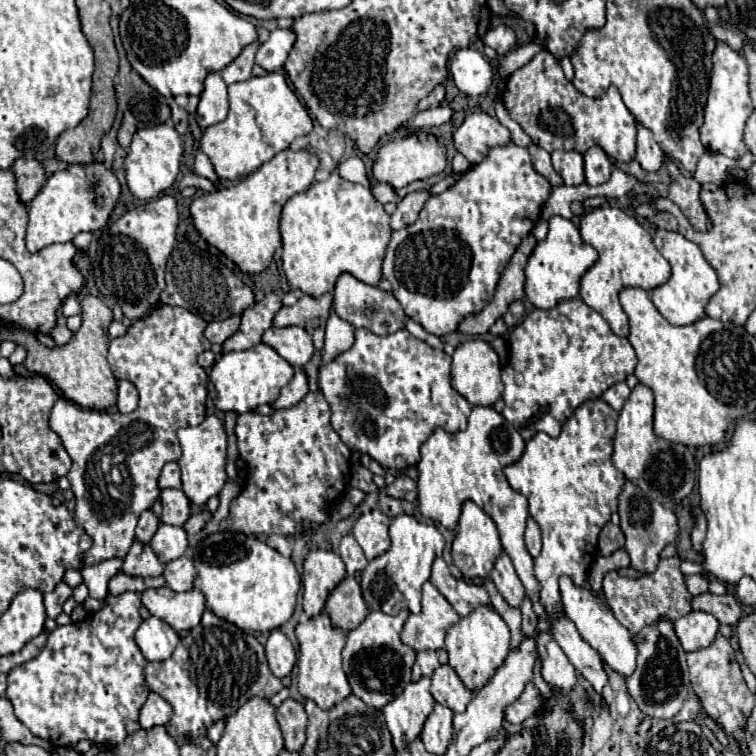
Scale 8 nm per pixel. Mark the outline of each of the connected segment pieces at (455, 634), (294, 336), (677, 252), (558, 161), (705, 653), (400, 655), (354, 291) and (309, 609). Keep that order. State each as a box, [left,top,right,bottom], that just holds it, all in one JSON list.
[[445,606,509,692],[263,326,315,370],[651,228,719,326],[551,150,585,186],[687,634,753,742],[343,608,415,708],[333,272,407,336],[303,550,345,616]]

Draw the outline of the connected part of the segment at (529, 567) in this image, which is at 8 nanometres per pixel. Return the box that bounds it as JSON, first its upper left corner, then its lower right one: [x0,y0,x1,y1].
[417,406,547,618]

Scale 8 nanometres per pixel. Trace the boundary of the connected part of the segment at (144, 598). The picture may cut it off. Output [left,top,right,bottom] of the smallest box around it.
[141,586,205,632]

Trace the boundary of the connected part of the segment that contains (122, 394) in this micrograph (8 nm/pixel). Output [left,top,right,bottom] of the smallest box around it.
[117,378,139,414]

